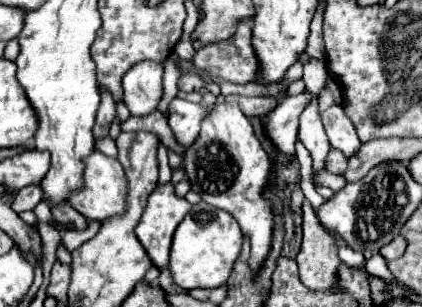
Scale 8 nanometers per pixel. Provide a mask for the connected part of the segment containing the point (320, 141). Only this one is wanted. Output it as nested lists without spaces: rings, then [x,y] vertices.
[[[312,99],[310,107],[300,115],[300,129],[298,129],[298,141],[310,151],[314,161],[314,171],[324,169],[324,159],[330,149],[328,137],[324,133],[320,113],[318,113],[318,101]]]

